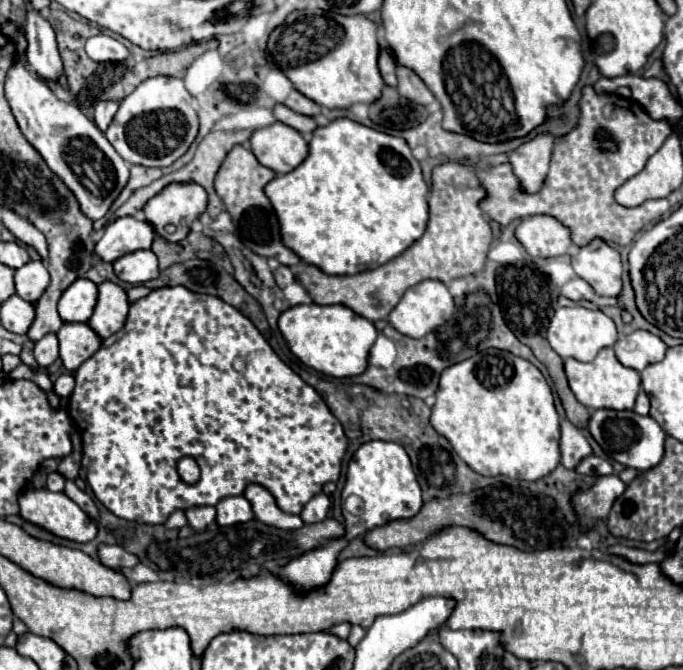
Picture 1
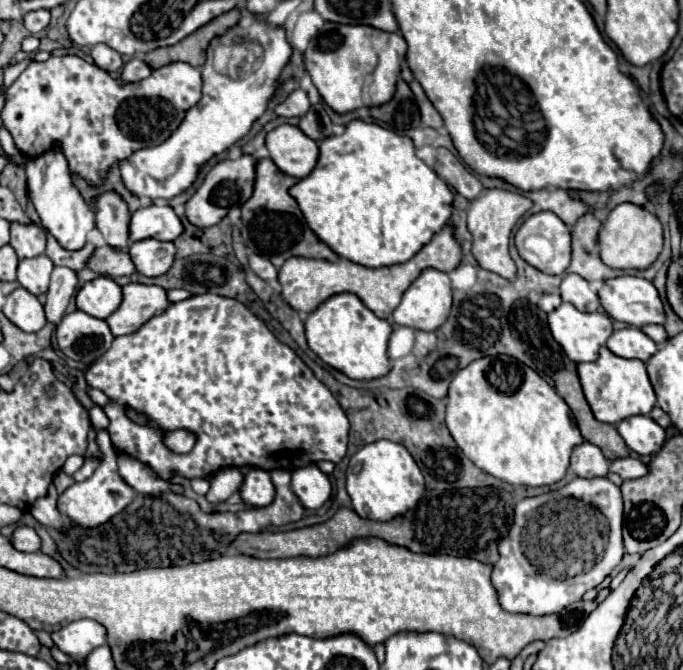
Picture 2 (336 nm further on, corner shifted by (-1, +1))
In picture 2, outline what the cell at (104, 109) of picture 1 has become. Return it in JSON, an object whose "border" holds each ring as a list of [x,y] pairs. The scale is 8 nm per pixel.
{"border":[[[132,58],[124,68],[122,68],[122,74],[118,78],[118,82],[124,86],[124,84],[132,84],[132,82],[140,82],[144,80],[146,76],[150,76],[152,68],[146,66],[142,60],[138,58]]]}

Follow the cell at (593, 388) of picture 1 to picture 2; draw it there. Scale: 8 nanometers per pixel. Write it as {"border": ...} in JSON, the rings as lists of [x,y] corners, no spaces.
{"border":[[[606,346],[600,348],[600,356],[596,362],[578,364],[578,376],[584,388],[584,396],[592,408],[592,414],[600,422],[618,424],[628,416],[648,414],[656,404],[656,396],[652,384],[648,382],[648,372],[644,362],[614,356]]]}

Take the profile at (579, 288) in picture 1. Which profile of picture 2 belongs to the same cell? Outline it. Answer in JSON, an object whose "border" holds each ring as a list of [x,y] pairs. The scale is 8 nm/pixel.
{"border":[[[566,274],[560,284],[560,296],[564,302],[570,302],[582,312],[596,312],[600,302],[596,292],[590,290],[588,282],[578,274]]]}

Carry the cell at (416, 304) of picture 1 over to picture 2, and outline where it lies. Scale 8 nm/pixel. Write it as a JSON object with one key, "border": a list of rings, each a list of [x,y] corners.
{"border":[[[426,268],[404,292],[402,302],[392,312],[392,322],[422,332],[434,332],[440,324],[444,324],[444,320],[450,314],[450,308],[452,308],[452,288],[450,288],[448,274],[434,268]]]}

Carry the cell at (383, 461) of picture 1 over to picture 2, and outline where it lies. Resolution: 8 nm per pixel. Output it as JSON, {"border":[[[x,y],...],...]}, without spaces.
{"border":[[[378,440],[372,444],[366,444],[362,450],[358,450],[348,464],[346,472],[346,490],[352,498],[352,508],[358,516],[370,518],[370,520],[392,520],[392,516],[402,516],[408,512],[408,508],[414,508],[424,495],[424,477],[418,468],[416,460],[408,454],[408,450],[402,444],[390,442],[390,440]]]}

